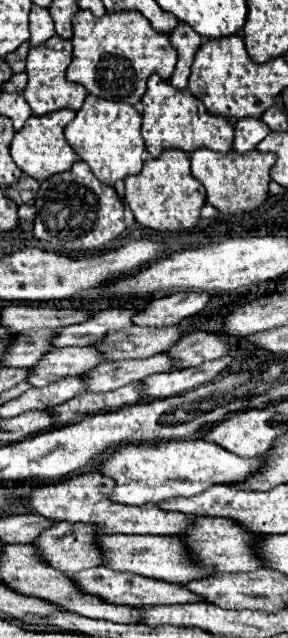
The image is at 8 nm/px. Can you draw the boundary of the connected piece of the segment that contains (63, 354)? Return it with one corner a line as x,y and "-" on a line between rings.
63,347
53,349
39,363
29,367
29,383
33,387
45,387
53,383
53,379
63,379
69,375
81,375
93,369
103,361
103,355
95,347

